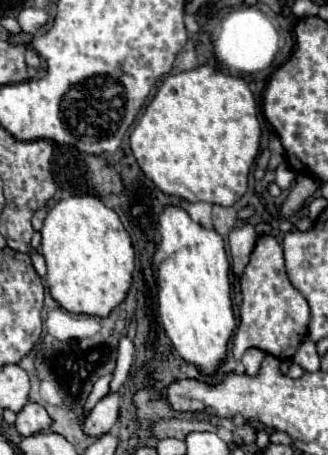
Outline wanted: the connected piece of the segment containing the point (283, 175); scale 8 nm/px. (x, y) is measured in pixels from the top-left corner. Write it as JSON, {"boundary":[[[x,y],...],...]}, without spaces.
{"boundary":[[[282,163],[282,165],[276,169],[276,185],[278,185],[280,189],[288,189],[288,187],[292,185],[292,181],[294,181],[294,171],[292,171],[286,163]]]}

